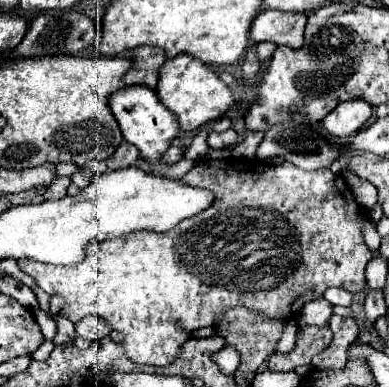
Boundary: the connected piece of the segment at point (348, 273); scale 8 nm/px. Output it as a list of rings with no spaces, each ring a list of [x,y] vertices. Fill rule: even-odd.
[[[225,158],[225,160],[199,160],[197,166],[187,172],[187,176],[183,178],[185,184],[189,186],[197,186],[197,188],[207,188],[211,190],[217,200],[213,202],[211,208],[207,208],[205,212],[183,220],[179,226],[175,226],[171,232],[163,232],[163,234],[155,234],[155,232],[133,232],[129,236],[121,236],[115,240],[105,240],[105,242],[91,242],[87,246],[87,256],[83,262],[73,264],[73,266],[53,266],[53,264],[43,264],[43,262],[35,262],[35,260],[17,260],[17,266],[21,268],[21,272],[29,274],[39,288],[43,288],[49,294],[49,306],[51,306],[51,314],[53,316],[63,316],[69,318],[71,322],[79,322],[85,316],[91,314],[99,314],[103,316],[113,330],[121,332],[123,338],[123,348],[127,352],[127,356],[135,362],[135,364],[153,364],[153,366],[167,366],[175,360],[181,344],[189,338],[187,332],[195,330],[195,328],[203,328],[203,326],[211,326],[227,308],[231,306],[247,306],[251,310],[257,312],[265,312],[273,318],[295,318],[301,308],[315,298],[321,298],[323,292],[327,288],[343,288],[351,294],[357,294],[359,290],[365,288],[367,278],[365,278],[365,266],[367,262],[373,258],[373,252],[367,248],[365,240],[363,240],[363,222],[369,220],[365,216],[365,212],[361,210],[361,206],[357,206],[347,182],[343,180],[341,174],[333,174],[331,170],[317,170],[317,172],[307,172],[303,168],[297,168],[295,164],[283,162],[279,166],[269,164],[269,162],[259,162],[259,160],[233,160],[233,158]],[[177,326],[183,326],[183,332],[177,334]]]

